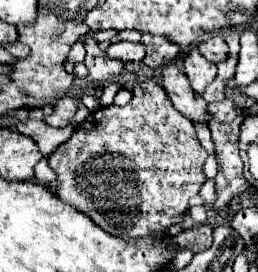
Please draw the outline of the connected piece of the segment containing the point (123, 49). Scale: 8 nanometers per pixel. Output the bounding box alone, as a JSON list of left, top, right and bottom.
[105,41,145,63]

